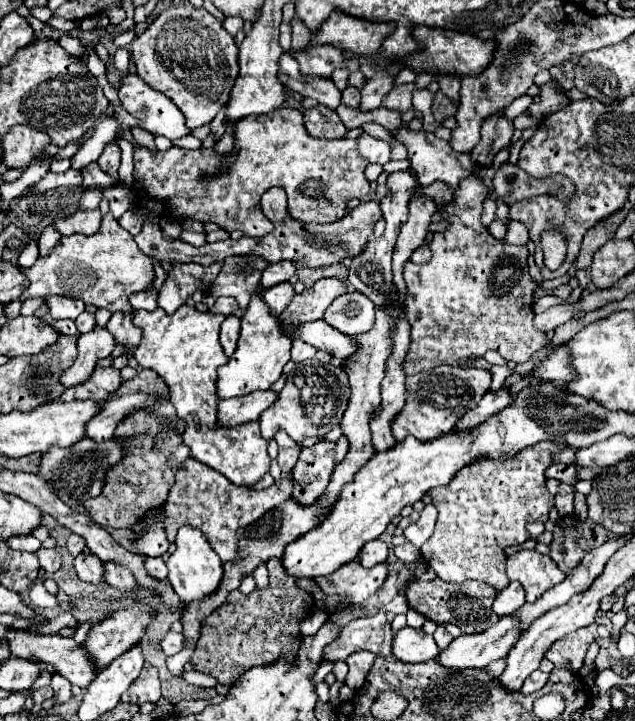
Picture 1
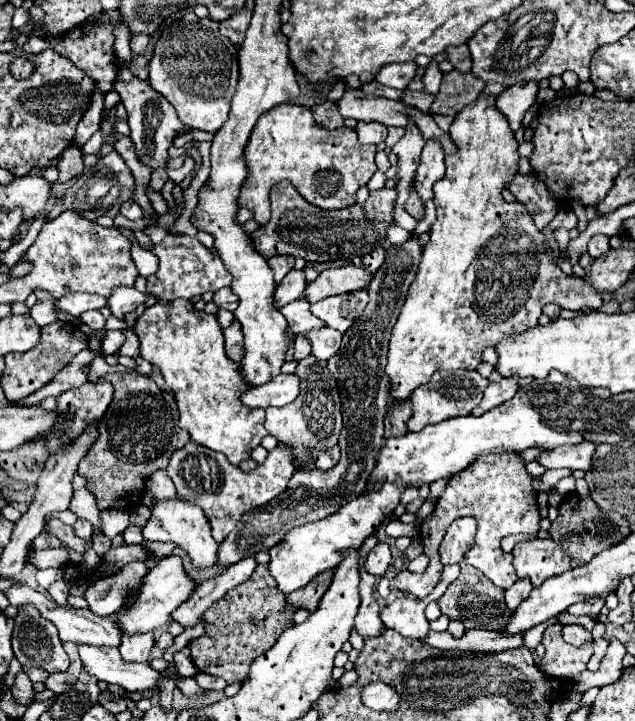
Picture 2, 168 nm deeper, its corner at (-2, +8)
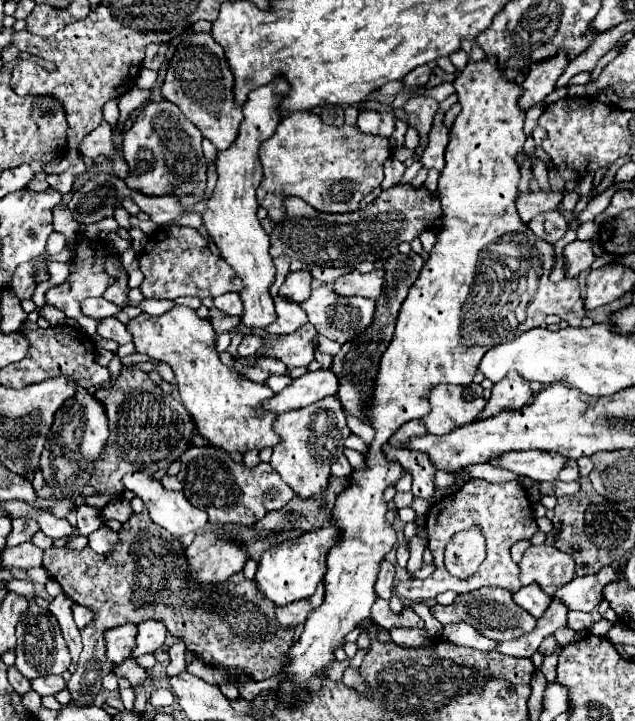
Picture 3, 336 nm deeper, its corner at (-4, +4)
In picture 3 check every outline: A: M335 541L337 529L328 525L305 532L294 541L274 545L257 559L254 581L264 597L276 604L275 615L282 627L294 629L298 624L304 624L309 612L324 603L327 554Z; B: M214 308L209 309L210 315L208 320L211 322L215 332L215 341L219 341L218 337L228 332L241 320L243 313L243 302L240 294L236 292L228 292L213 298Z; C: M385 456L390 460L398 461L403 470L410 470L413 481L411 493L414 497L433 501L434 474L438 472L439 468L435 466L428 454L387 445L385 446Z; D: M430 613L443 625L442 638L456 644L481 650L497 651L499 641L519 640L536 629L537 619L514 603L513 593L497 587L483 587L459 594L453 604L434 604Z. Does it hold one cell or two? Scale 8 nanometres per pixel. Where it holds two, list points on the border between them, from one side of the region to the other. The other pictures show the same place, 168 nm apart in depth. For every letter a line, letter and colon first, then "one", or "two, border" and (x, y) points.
A: two, border (322, 583), (315, 587), (315, 591), (308, 598), (276, 607)
B: two, border (214, 307), (224, 314), (238, 315), (240, 317)
C: one
D: two, border (443, 625), (451, 622), (465, 622), (484, 636), (498, 641)

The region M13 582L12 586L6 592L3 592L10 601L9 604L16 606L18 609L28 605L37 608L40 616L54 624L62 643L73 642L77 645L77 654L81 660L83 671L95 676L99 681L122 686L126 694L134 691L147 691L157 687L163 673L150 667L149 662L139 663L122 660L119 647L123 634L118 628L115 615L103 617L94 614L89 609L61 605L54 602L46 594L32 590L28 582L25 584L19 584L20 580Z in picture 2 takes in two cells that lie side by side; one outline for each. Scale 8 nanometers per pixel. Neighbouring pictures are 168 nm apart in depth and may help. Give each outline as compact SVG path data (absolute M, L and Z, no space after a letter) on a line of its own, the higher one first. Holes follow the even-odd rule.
M20 580L13 582L12 586L10 586L6 592L3 592L10 601L9 604L16 606L18 609L28 605L37 608L40 616L54 624L62 643L73 642L76 645L88 644L97 647L120 647L123 634L121 634L118 628L115 615L103 617L94 614L94 612L91 612L89 609L78 609L73 606L61 605L54 602L54 600L46 594L32 590L28 582L25 584L19 584Z
M77 644L77 654L83 671L95 676L99 681L122 686L126 694L154 689L163 675L150 667L149 662L122 660L119 647Z

